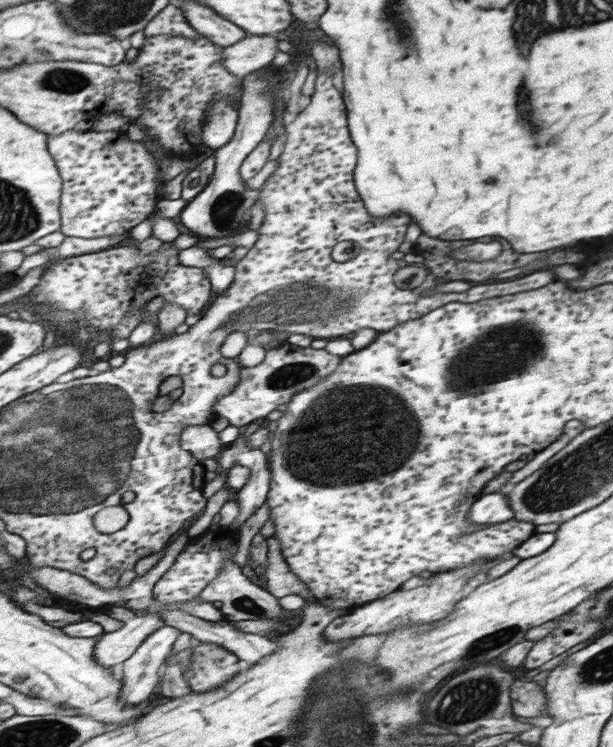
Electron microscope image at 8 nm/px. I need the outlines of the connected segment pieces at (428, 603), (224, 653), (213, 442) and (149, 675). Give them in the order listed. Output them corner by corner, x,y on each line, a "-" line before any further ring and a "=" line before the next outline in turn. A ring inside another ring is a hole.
495,557
491,559
479,559
465,565
465,567
432,573
425,580
427,582
425,585
409,590
397,589
389,595
383,596
382,599
375,599
370,603
362,604
363,608
353,610
351,614
343,616
341,626
339,626
339,620
335,618
327,626
327,636
331,636
331,640
341,640
341,638
353,638
353,636
363,636
363,634
385,632
385,630
391,630
393,626
401,624
401,622
433,623
444,619
454,610
454,604
463,598
461,592
463,592
463,586
467,584
467,580
473,578
489,562
495,562
=
199,643
193,648
190,673
185,673
189,687
194,692
208,692
222,686
245,670
239,656
215,643
=
211,424
189,425
183,429
182,447
201,462
203,459
218,459
223,450
219,433
=
166,624
153,632
124,663
121,699
125,703
143,703
157,692
160,686
160,669
181,633
179,628

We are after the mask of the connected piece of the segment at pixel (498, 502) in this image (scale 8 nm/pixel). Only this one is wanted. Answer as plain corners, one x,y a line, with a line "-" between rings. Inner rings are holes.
483,494
467,509
467,524
497,524
513,518
505,494

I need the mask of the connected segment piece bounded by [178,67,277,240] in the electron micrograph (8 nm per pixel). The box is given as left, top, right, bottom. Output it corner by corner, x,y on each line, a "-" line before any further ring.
273,67
261,68
245,76
244,91
240,100
240,124
235,137
227,145
213,151
217,164
209,185
204,192
189,202
178,216
178,220
189,232
199,235
204,240
237,236
247,230
249,211
258,200
263,185
256,191
249,190
241,176
241,165
261,144
265,132
271,128
271,122
275,120
273,114
275,98
273,98
272,88
275,83
277,83
276,69

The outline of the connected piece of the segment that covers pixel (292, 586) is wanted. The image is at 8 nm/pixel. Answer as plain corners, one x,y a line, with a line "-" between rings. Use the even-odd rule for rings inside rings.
272,535
267,538
267,544
269,544
269,558
266,572
263,574
265,588
277,598
283,598
287,594
297,594
303,600
317,602
317,598
311,596
309,588
303,582
299,582
295,574
291,574
291,568
283,556
281,540

